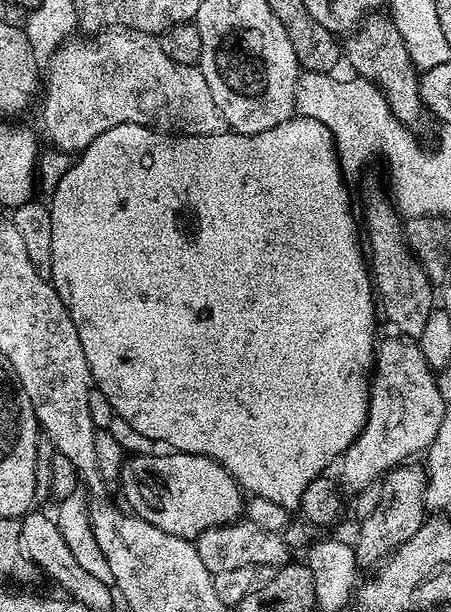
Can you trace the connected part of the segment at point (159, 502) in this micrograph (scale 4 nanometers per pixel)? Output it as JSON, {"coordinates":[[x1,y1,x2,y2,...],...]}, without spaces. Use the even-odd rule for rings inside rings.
{"coordinates":[[163,451,160,457,130,457,121,465,126,508,137,517,150,519,153,527,169,535,194,539,213,527,240,520,244,490,213,459,174,451]]}

